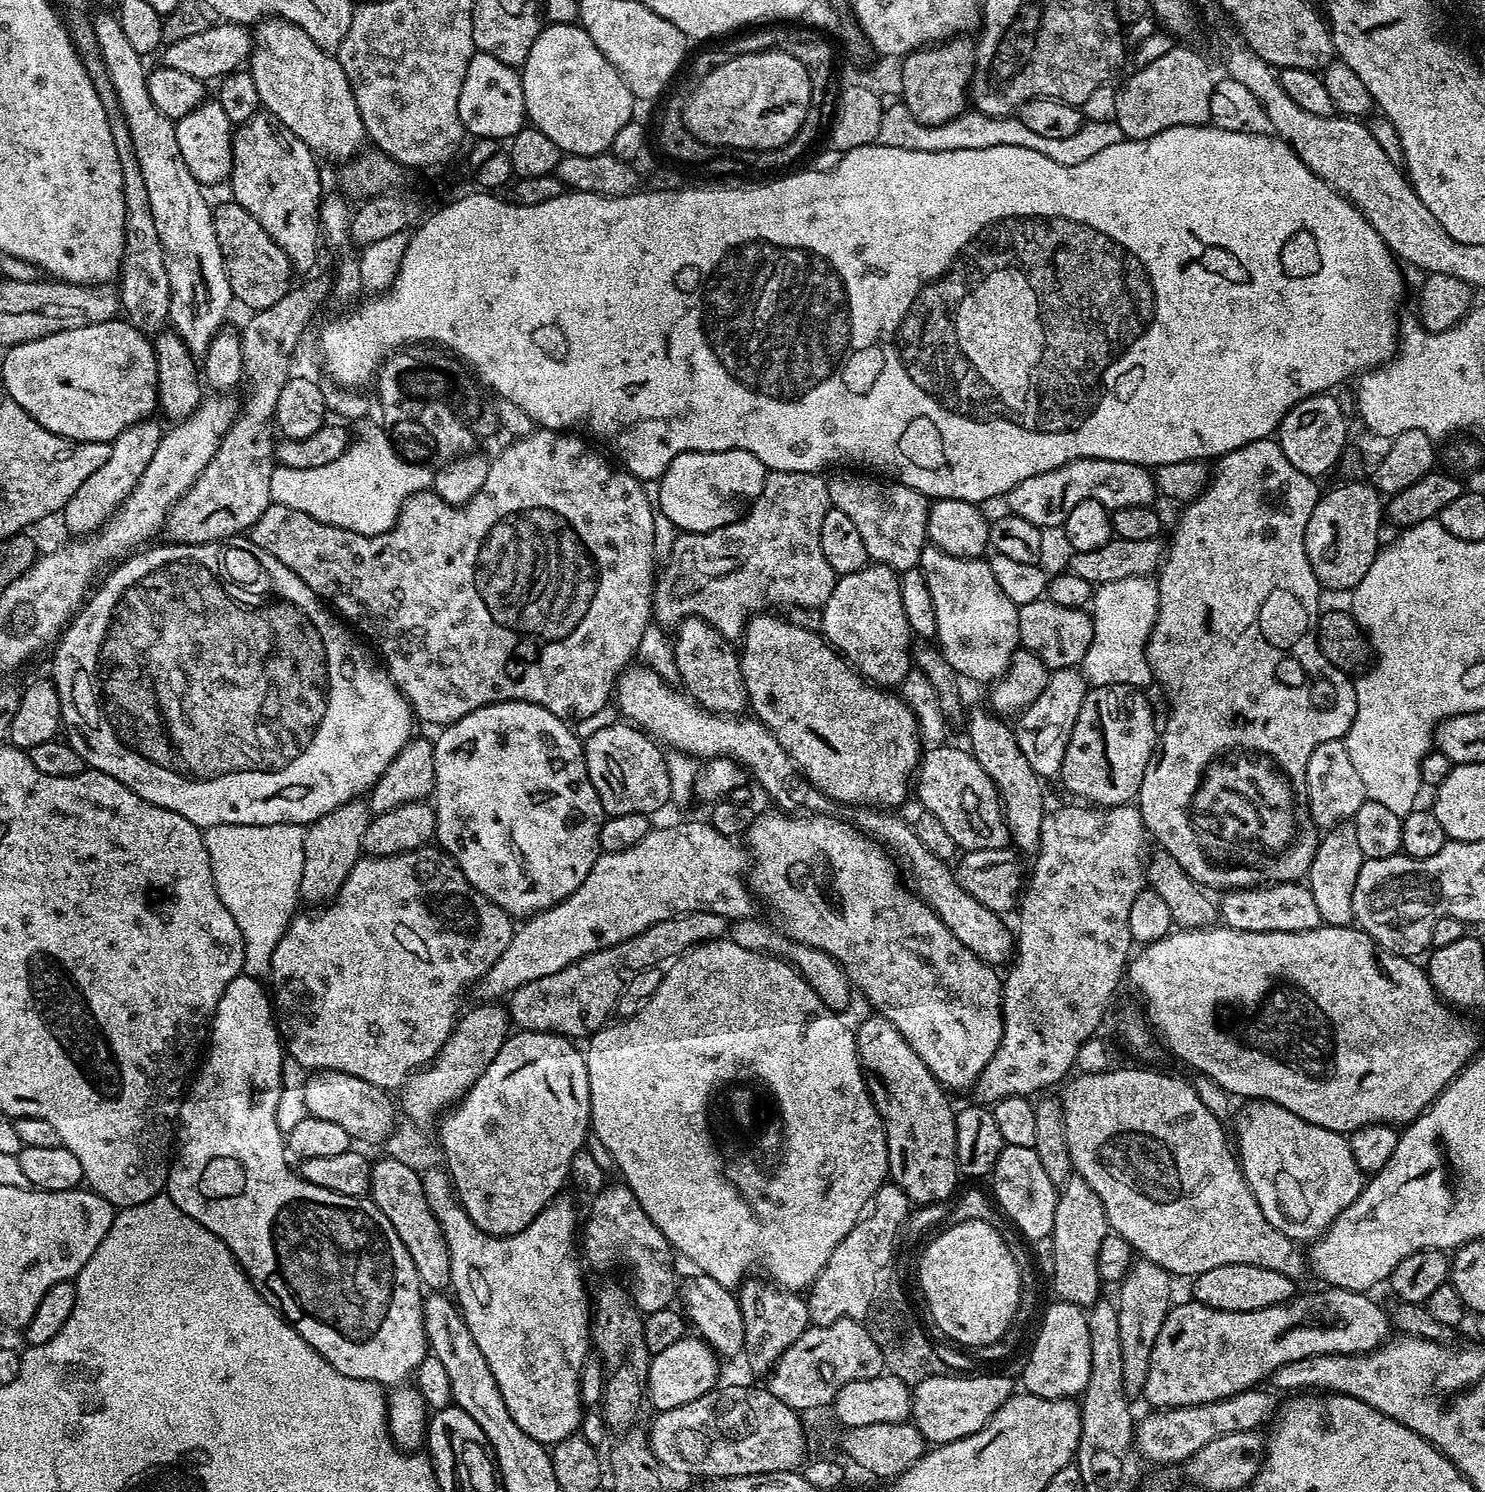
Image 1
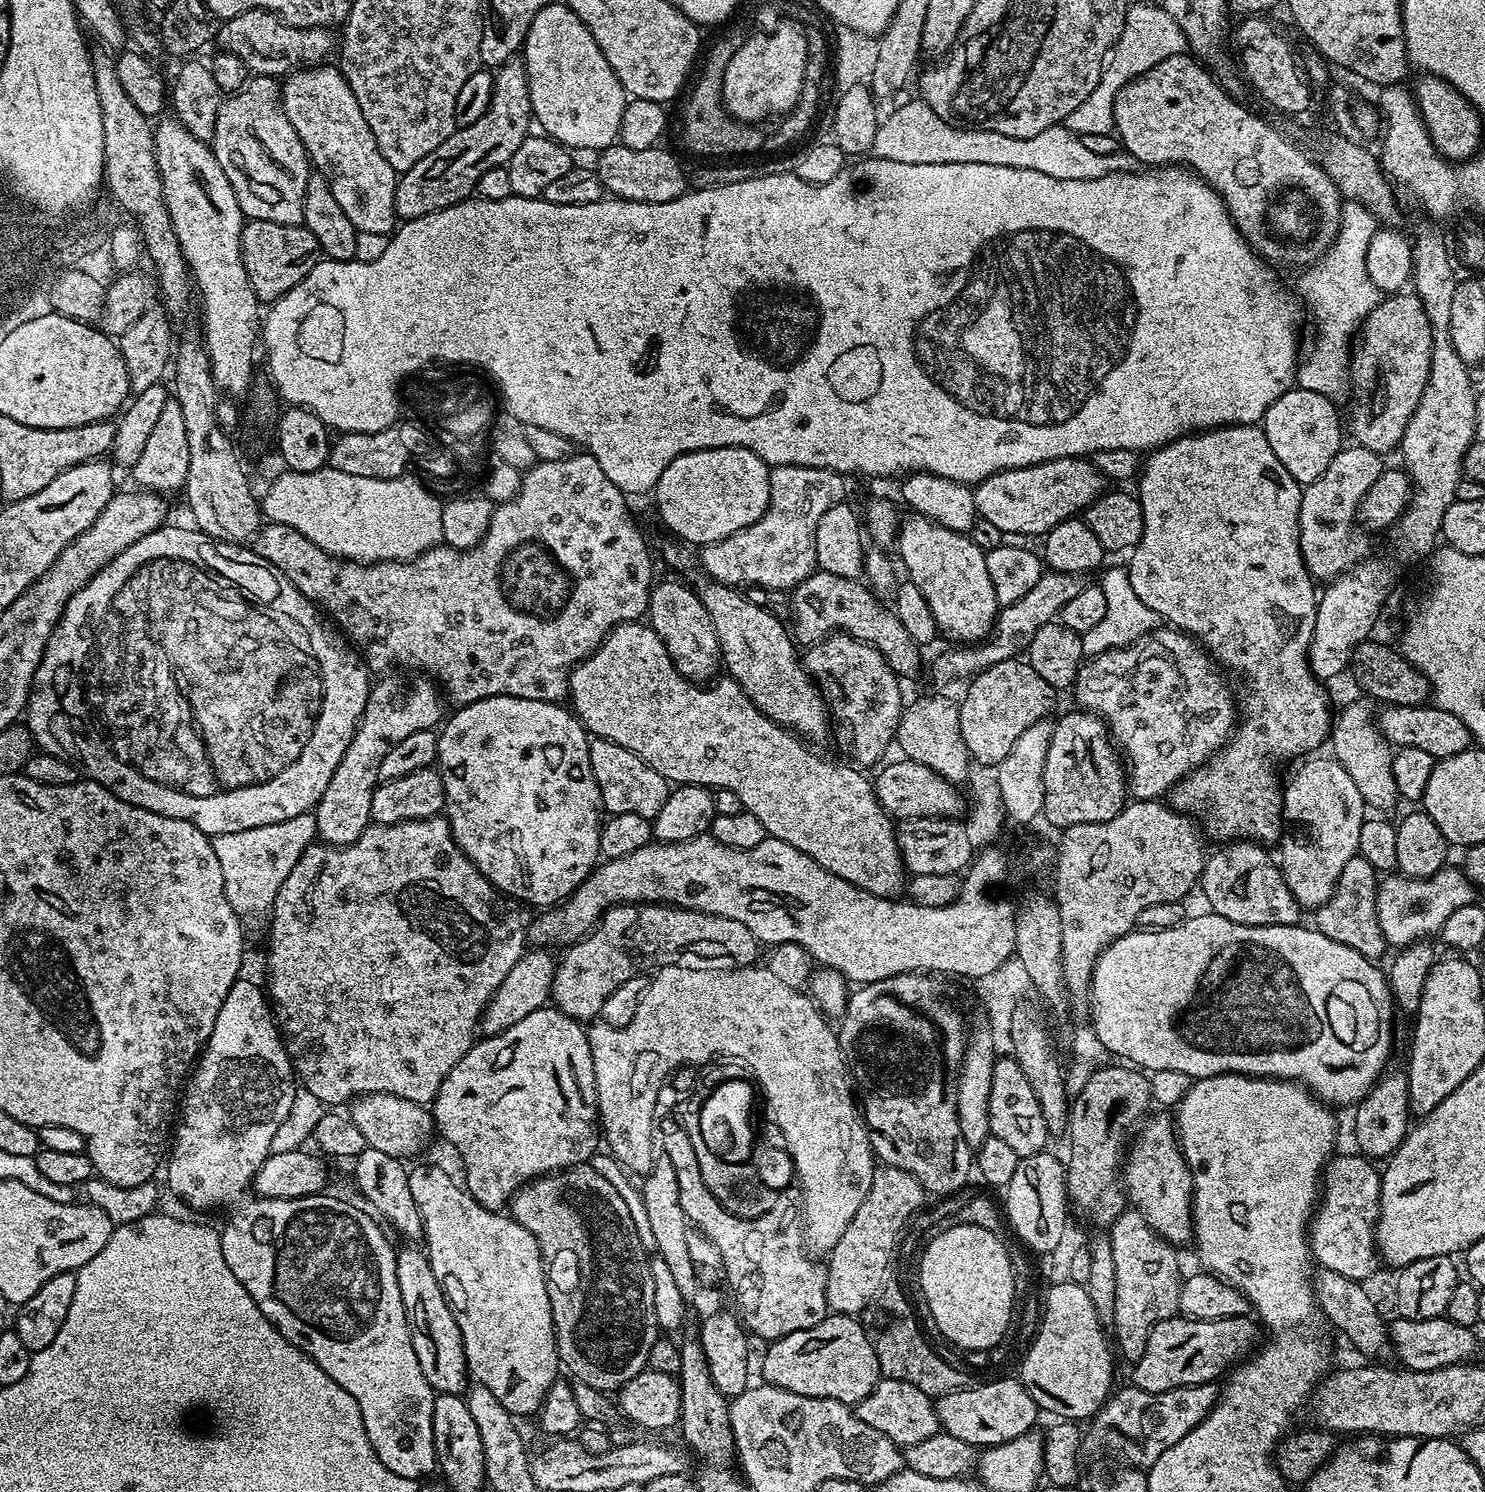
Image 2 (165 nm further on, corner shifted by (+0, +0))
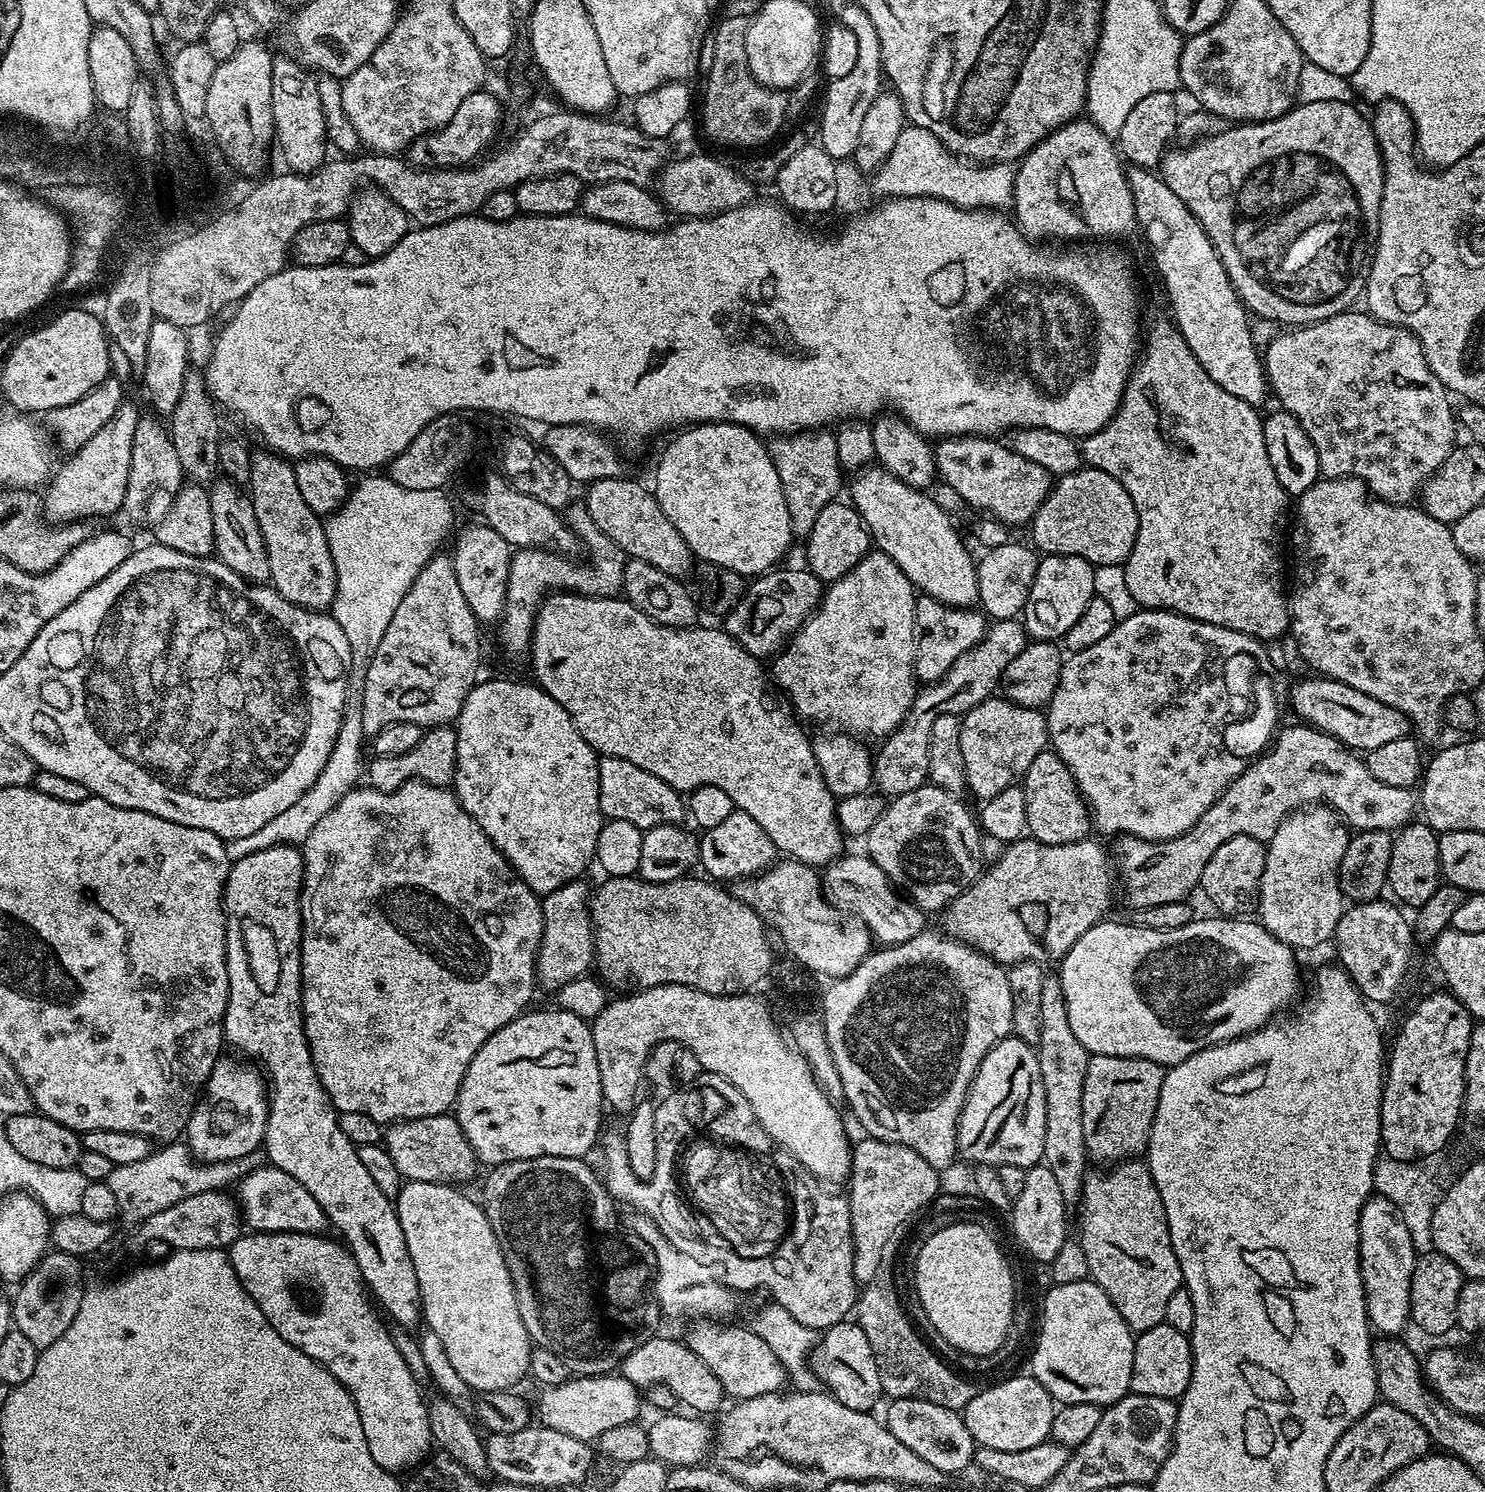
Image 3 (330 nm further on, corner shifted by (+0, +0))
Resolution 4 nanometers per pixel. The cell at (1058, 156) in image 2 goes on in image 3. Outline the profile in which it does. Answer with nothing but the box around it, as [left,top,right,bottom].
[878,126,1014,206]

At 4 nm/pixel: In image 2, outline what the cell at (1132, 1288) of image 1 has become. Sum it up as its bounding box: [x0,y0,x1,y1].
[1110,1210,1182,1362]

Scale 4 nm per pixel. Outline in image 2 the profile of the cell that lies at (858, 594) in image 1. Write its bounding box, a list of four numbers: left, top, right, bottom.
[807,634,906,768]

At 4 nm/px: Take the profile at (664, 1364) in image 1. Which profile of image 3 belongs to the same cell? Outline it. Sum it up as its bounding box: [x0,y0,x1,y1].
[540,1374,641,1442]

